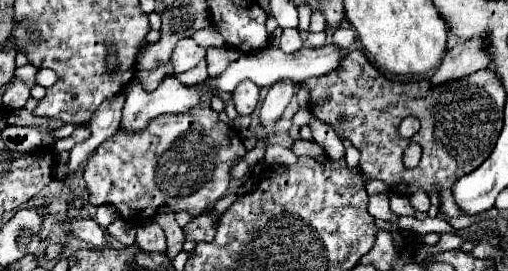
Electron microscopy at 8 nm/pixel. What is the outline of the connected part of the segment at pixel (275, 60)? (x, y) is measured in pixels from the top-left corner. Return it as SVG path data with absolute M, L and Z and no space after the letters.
M324 45L324 47L316 47L316 49L308 47L308 49L302 49L302 51L294 53L294 55L286 55L280 49L266 47L266 49L258 51L258 53L242 55L238 61L230 63L228 69L220 77L208 79L206 83L212 87L212 91L222 89L226 93L232 93L236 89L236 85L240 81L244 81L244 79L254 81L258 87L270 87L270 85L274 85L280 79L294 79L296 83L302 83L308 77L320 77L320 75L328 75L332 71L336 71L344 57L346 57L346 53L340 47L336 47L336 45Z

